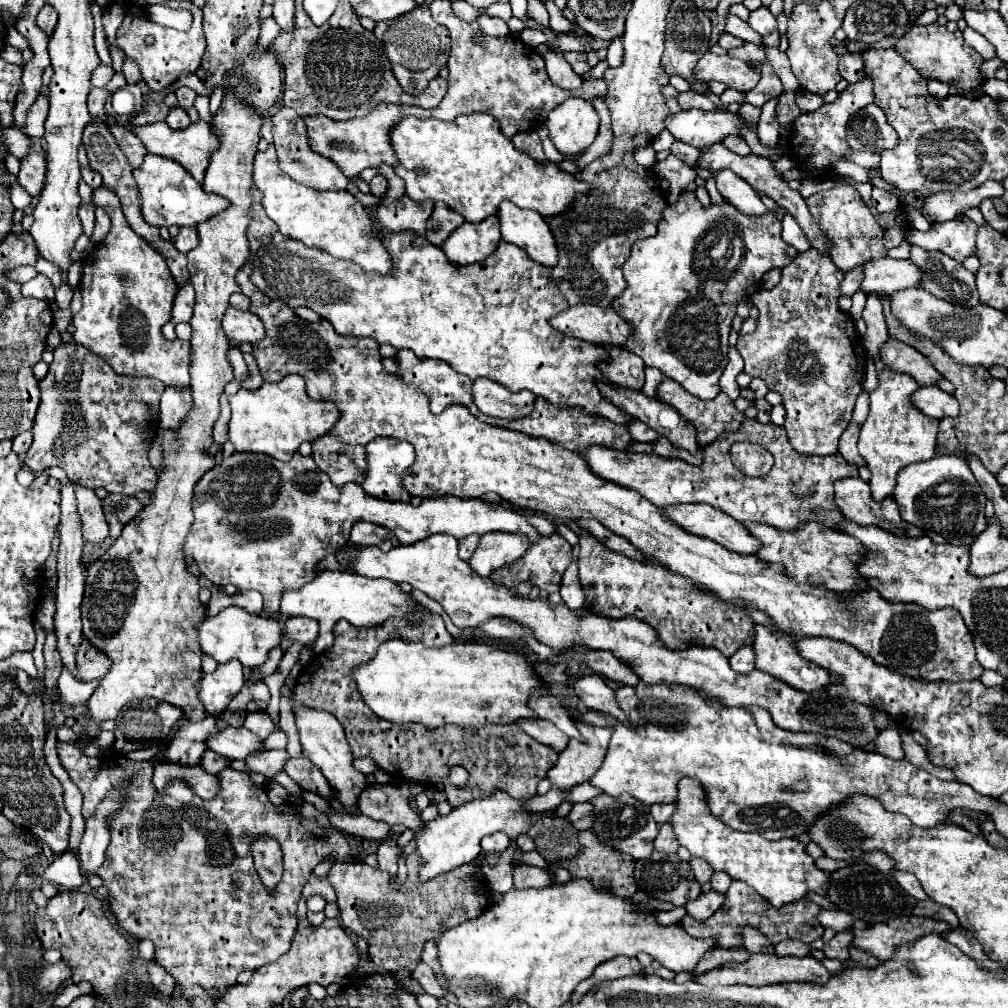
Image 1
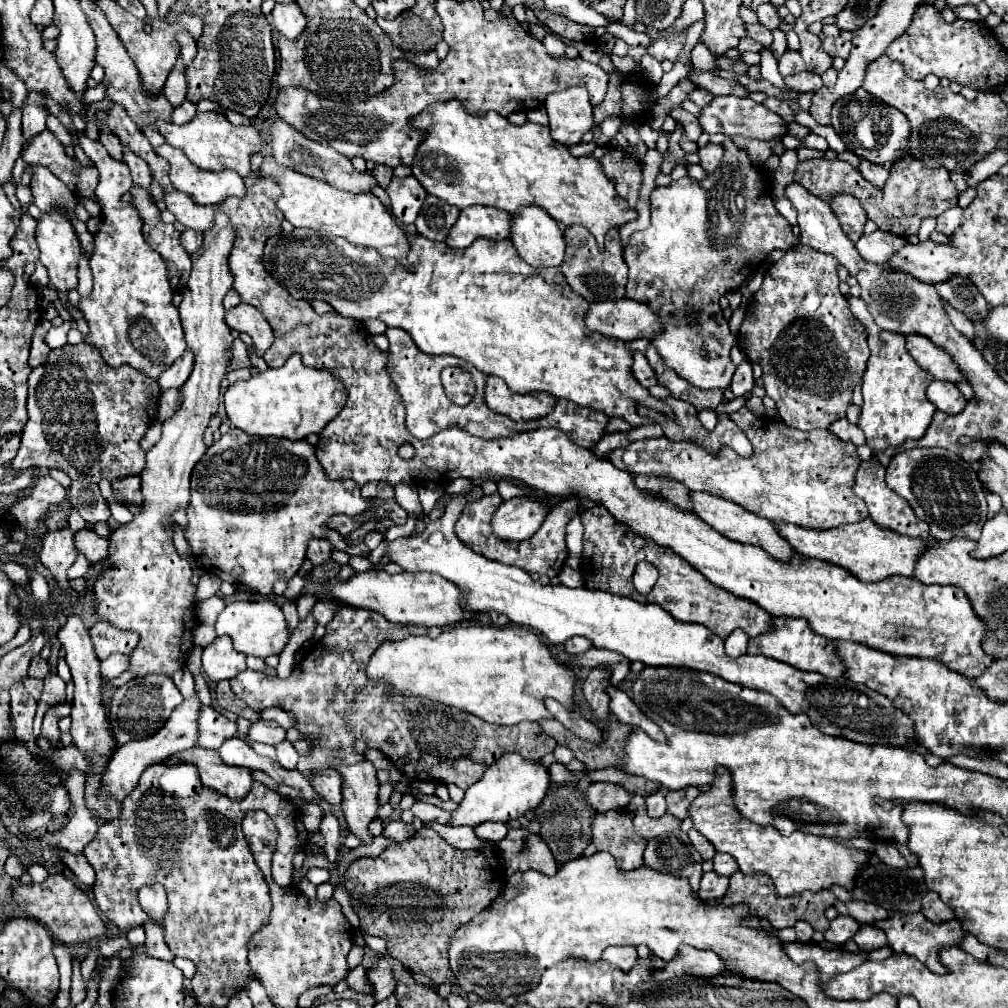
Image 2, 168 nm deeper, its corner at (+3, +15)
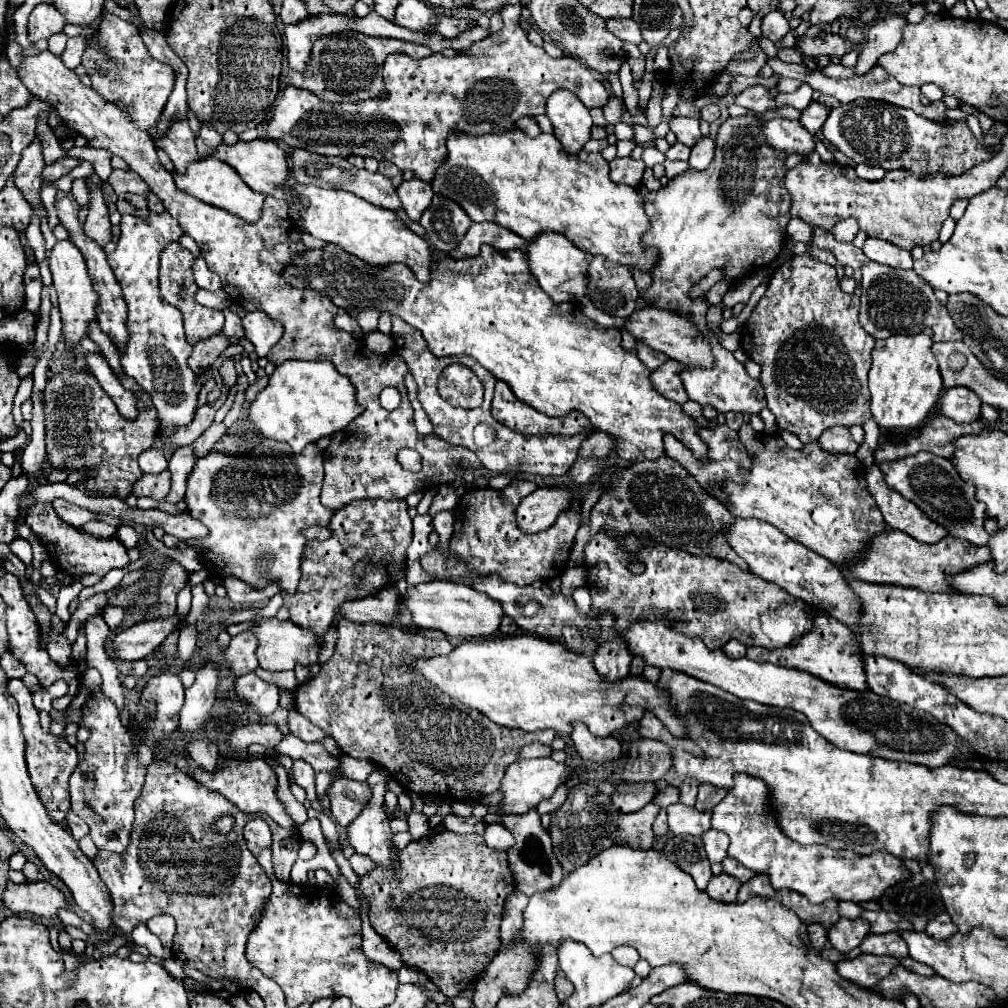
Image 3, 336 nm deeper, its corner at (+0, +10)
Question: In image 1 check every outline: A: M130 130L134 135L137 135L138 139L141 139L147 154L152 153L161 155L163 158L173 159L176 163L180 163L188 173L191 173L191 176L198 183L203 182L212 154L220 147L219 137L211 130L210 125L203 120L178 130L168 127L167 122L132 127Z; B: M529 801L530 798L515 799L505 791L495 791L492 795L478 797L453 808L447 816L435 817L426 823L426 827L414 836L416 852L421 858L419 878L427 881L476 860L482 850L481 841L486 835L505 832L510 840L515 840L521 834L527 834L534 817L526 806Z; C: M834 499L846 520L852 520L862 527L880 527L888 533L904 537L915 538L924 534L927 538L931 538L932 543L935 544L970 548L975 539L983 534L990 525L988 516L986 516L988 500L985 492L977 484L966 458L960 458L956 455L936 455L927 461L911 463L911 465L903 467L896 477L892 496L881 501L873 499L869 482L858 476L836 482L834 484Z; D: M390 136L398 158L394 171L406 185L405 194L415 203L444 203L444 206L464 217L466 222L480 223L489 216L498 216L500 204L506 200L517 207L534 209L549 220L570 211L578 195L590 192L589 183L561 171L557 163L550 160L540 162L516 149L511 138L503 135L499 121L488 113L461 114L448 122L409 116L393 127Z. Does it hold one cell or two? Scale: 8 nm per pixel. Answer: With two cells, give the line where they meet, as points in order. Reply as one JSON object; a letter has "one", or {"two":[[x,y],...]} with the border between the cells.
{"A":"one","B":"one","C":{"two":[[892,496],[900,516],[907,523],[917,526],[923,533]]},"D":"one"}

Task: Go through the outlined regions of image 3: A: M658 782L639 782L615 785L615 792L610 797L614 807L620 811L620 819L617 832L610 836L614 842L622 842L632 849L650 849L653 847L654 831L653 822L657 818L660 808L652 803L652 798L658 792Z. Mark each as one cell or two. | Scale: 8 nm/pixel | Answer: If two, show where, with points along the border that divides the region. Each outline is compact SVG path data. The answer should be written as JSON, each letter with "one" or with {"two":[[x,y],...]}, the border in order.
{"A":{"two":[[651,802],[633,812],[620,814]]}}

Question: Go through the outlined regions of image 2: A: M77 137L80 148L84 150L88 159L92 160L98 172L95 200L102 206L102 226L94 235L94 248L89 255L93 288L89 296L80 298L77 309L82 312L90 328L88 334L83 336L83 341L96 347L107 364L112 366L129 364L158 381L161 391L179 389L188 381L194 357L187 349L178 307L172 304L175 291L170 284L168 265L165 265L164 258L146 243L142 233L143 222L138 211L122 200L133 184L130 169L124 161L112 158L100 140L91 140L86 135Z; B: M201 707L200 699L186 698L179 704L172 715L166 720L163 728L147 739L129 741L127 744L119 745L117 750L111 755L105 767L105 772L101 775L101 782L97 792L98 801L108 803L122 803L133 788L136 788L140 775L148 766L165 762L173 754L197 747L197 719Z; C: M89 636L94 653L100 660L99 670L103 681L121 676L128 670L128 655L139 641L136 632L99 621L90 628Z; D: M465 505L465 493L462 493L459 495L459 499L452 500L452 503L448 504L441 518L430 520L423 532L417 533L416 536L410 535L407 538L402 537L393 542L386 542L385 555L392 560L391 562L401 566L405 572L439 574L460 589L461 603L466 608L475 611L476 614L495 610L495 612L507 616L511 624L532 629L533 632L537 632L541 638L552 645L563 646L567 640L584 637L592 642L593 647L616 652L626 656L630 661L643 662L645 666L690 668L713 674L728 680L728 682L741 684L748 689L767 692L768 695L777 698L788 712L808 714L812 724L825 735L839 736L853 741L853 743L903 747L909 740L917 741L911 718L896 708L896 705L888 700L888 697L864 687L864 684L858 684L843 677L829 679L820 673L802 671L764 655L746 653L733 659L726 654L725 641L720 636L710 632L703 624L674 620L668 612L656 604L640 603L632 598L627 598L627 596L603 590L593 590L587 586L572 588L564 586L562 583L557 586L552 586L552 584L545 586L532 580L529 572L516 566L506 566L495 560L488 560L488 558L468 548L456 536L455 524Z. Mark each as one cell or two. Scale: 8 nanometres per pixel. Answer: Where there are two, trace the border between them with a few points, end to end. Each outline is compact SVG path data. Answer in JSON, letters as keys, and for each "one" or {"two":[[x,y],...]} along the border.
{"A":{"two":[[187,349],[171,364],[157,380]]},"B":"one","C":{"two":[[127,655],[115,652],[100,661]]},"D":"one"}

